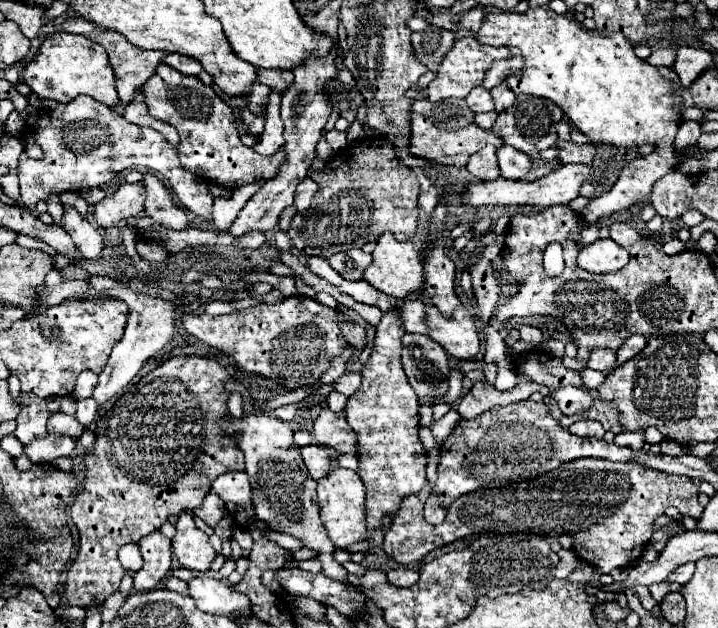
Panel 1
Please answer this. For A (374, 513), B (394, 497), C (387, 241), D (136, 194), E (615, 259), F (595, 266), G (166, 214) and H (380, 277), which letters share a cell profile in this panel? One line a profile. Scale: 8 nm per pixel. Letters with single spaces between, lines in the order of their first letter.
A B
C H
D
E F
G

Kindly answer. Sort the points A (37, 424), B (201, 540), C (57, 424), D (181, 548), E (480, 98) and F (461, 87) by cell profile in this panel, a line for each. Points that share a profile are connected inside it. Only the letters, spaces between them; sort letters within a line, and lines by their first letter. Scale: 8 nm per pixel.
A
B D
C
E
F

